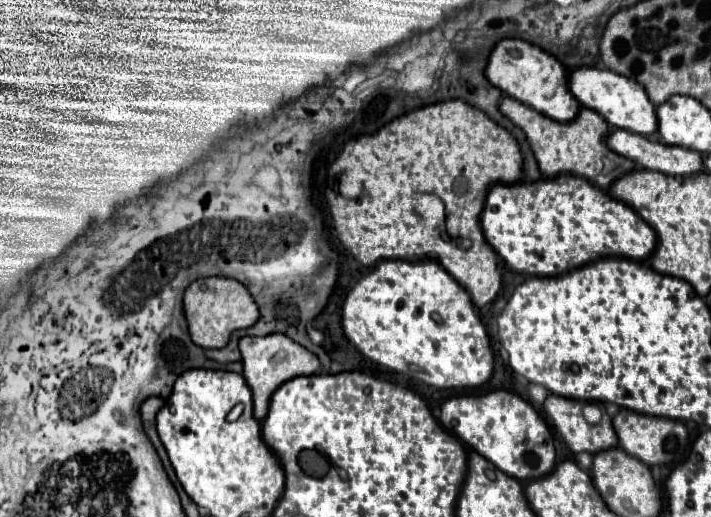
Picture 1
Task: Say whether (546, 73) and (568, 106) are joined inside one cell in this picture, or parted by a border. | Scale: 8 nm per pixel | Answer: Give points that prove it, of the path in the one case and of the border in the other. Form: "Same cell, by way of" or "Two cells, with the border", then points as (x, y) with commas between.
Same cell, by way of (537, 79), (540, 102)

